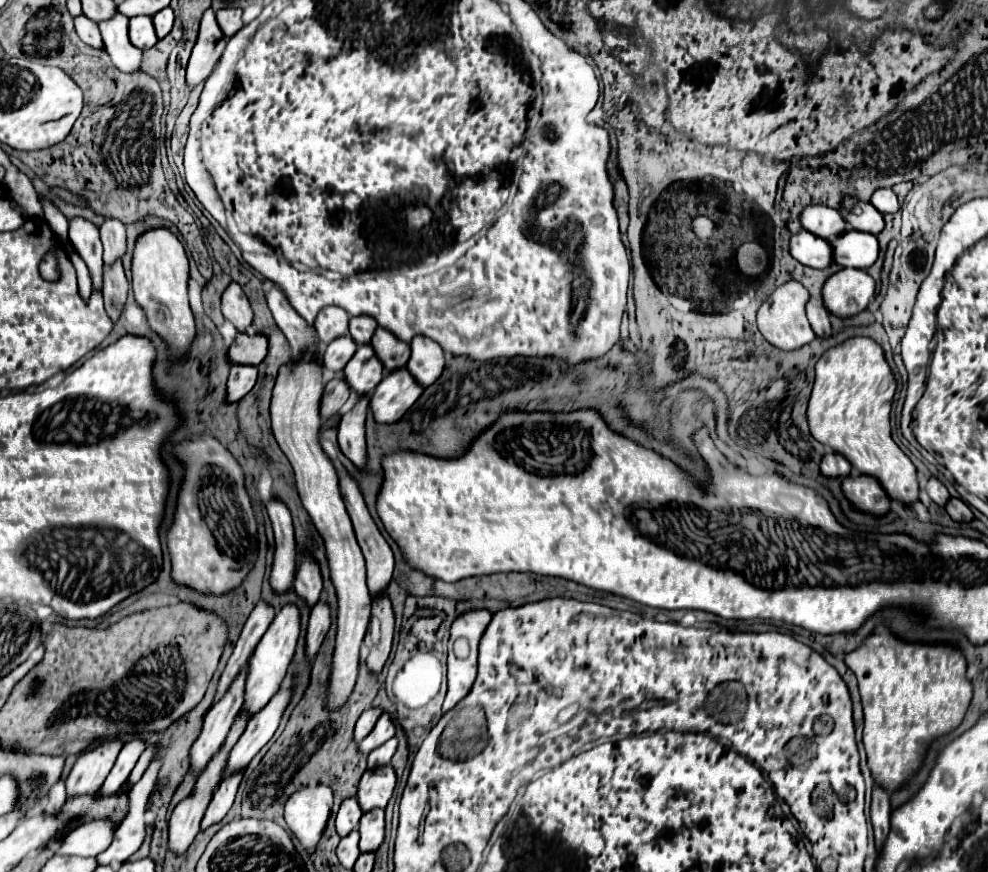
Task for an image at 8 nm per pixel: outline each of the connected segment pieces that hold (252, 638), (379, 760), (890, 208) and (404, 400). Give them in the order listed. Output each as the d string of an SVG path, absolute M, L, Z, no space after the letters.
M260 601L254 611L250 613L244 629L242 629L242 635L234 647L234 653L220 677L220 685L218 685L218 691L216 691L216 701L218 697L222 697L222 693L226 693L226 685L230 685L230 681L238 675L238 669L242 669L242 661L246 661L250 657L250 653L254 651L254 647L258 645L258 641L262 639L262 635L266 633L270 621L274 619L276 611L272 605L268 605L266 601Z
M392 737L392 739L388 739L386 743L378 745L374 751L370 751L370 755L368 755L368 769L390 763L392 755L396 753L396 747L398 747L398 739Z
M876 189L874 195L870 197L870 203L872 203L882 215L896 213L896 211L900 209L900 205L898 205L898 197L894 195L892 189Z
M406 367L388 373L378 387L372 391L370 409L378 423L396 423L404 413L418 401L422 387L416 385L414 377Z

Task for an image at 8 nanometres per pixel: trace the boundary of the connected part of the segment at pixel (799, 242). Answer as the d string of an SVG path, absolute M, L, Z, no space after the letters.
M800 229L790 237L790 255L802 265L824 269L830 265L830 245L828 241Z

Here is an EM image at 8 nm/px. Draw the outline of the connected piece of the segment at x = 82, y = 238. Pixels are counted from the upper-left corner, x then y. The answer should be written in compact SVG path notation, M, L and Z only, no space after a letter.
M72 219L70 221L70 243L74 245L74 251L82 257L90 271L92 289L102 291L102 243L98 229L86 221L86 219Z

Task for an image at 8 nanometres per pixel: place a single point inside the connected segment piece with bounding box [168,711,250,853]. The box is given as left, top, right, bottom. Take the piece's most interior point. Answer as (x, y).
(185, 823)

